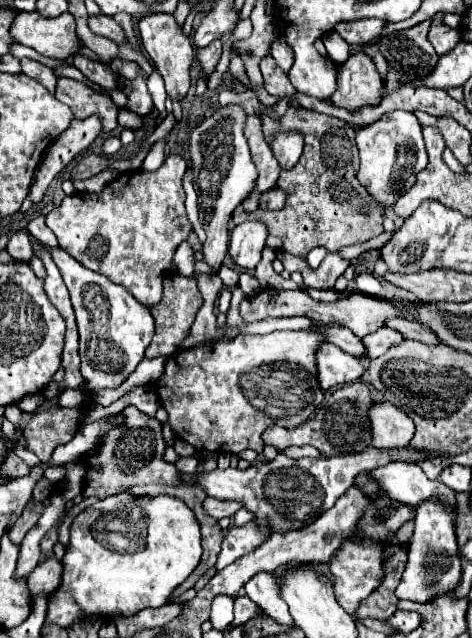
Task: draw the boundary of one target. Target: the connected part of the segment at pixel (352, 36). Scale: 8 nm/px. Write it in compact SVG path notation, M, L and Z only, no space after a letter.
M356 19L356 21L342 21L334 25L334 31L348 43L348 45L364 45L380 35L384 27L382 19Z

